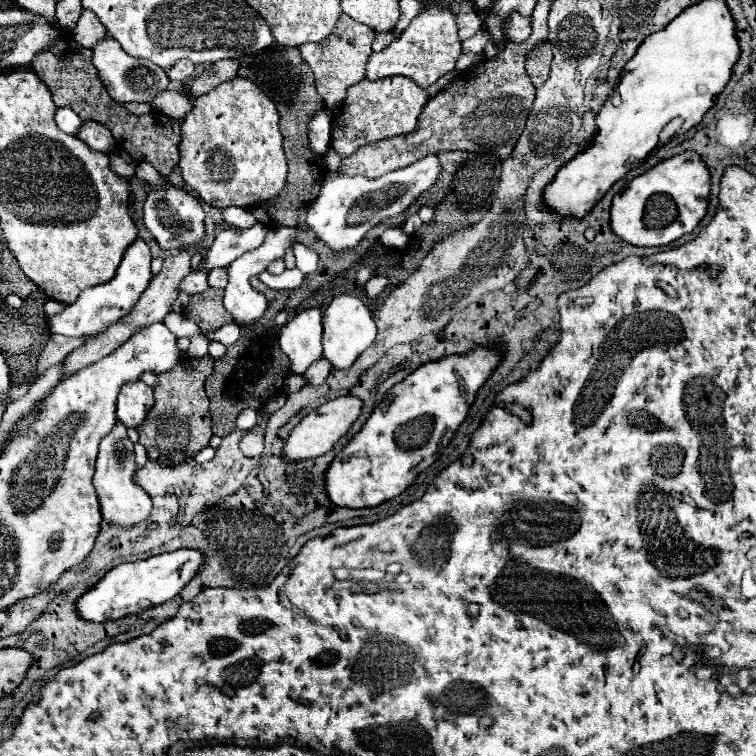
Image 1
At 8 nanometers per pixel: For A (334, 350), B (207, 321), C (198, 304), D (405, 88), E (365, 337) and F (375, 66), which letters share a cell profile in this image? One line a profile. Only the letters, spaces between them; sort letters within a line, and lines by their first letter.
A E
B C
D
F

